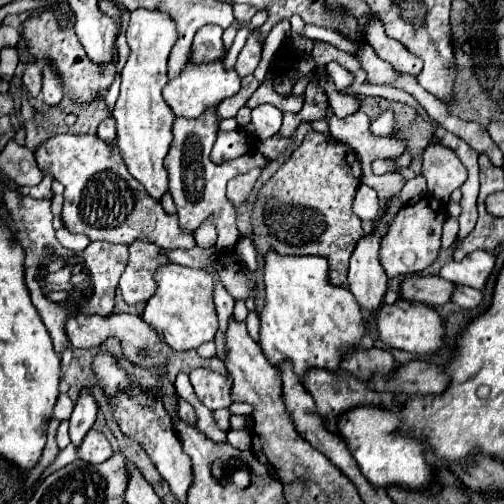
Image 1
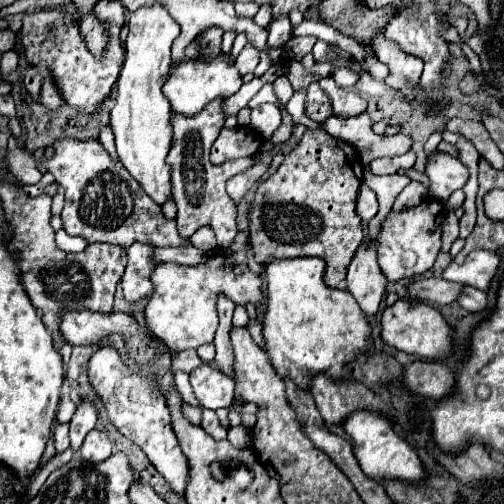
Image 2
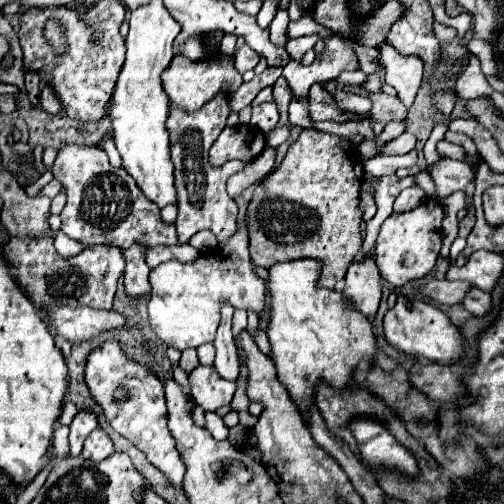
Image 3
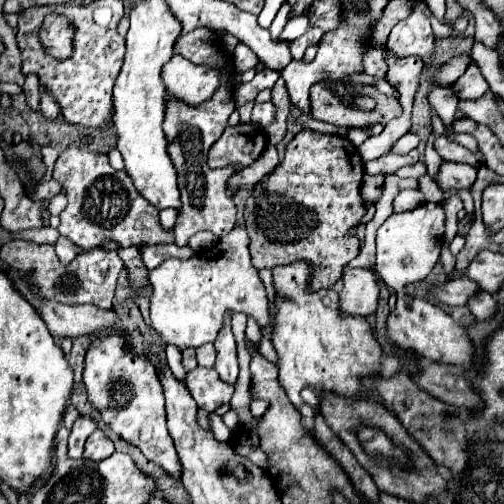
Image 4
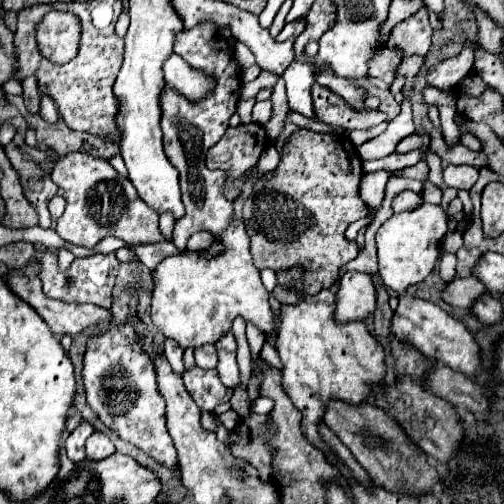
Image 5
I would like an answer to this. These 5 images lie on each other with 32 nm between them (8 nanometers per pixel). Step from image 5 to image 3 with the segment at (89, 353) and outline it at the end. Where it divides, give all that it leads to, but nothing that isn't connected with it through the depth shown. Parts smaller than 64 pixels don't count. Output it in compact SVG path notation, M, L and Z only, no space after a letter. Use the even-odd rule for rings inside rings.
M106 340L88 354L84 378L94 402L102 406L106 422L114 428L114 432L122 434L136 448L140 448L146 458L158 470L162 470L176 488L182 488L184 462L180 460L176 442L172 440L172 434L166 426L168 412L164 402L164 386L156 378L152 368L140 362L132 362L122 354L122 348L116 340Z

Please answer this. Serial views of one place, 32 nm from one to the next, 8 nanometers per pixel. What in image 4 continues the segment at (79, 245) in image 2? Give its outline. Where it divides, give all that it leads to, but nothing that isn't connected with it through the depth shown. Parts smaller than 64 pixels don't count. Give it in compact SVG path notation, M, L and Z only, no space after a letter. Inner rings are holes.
M60 236L58 244L56 244L56 254L62 262L70 262L76 258L76 246L70 240L64 240L64 236Z

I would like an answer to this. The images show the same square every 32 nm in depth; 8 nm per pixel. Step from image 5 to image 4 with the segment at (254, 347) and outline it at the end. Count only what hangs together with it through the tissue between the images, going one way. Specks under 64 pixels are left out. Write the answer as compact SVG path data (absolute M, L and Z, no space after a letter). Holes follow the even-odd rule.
M248 317L245 331L246 337L258 349L259 342L262 337L262 332L256 321L252 317Z

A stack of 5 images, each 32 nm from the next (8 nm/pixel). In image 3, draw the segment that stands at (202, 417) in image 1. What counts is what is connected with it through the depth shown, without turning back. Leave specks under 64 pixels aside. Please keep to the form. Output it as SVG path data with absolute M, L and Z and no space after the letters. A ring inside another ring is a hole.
M208 412L206 414L206 428L208 428L208 432L218 441L228 438L229 428L222 422L222 418L216 412Z

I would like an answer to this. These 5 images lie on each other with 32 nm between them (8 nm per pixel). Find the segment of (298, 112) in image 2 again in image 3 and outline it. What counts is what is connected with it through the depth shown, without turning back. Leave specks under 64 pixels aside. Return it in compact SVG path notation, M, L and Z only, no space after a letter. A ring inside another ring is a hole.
M292 100L292 102L290 102L290 120L292 120L292 124L304 126L304 128L310 126L310 116L308 116L308 110L306 110L306 108L308 108L308 106L300 104L298 100Z

